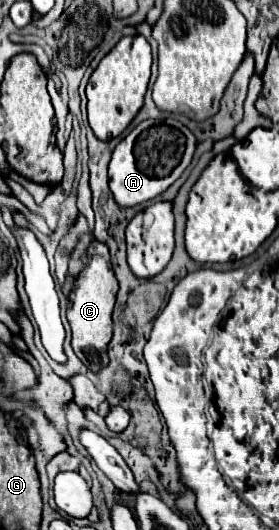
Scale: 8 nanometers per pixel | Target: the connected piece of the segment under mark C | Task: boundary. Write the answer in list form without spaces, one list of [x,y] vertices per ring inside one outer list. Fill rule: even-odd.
[[[93,241],[87,249],[87,257],[85,257],[85,269],[81,271],[81,275],[75,281],[75,287],[69,295],[69,305],[67,305],[67,319],[71,323],[71,331],[73,331],[73,351],[75,355],[83,361],[83,365],[97,373],[103,367],[107,367],[109,359],[107,359],[107,345],[113,337],[113,305],[115,305],[115,297],[117,297],[117,279],[115,273],[111,269],[111,261],[109,261],[109,249],[107,245]]]

